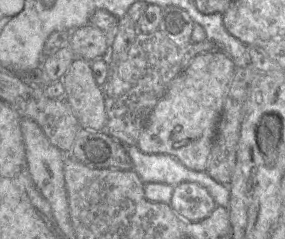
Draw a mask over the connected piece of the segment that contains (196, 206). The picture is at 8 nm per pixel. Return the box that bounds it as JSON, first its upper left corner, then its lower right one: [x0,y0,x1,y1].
[169,182,217,222]

